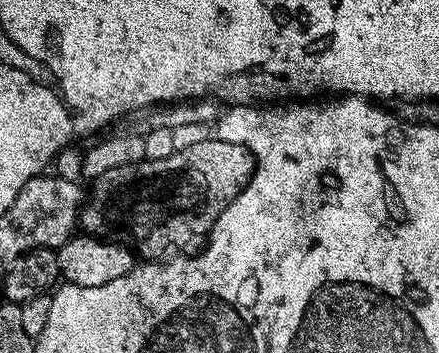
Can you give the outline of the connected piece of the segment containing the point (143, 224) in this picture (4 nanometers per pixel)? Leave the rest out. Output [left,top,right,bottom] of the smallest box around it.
[80,137,254,260]

